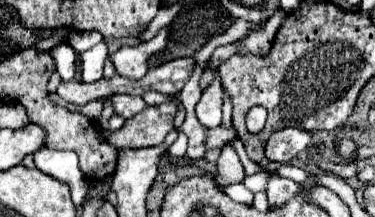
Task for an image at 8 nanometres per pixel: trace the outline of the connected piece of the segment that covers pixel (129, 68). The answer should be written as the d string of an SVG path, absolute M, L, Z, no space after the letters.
M162 28L152 40L140 44L136 50L120 48L116 54L112 54L112 62L116 66L116 72L130 80L140 80L148 70L148 56L162 50L166 46L166 28Z

